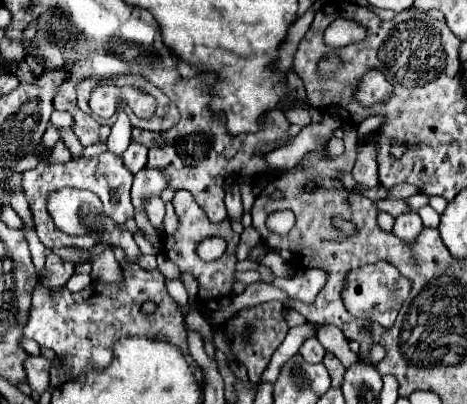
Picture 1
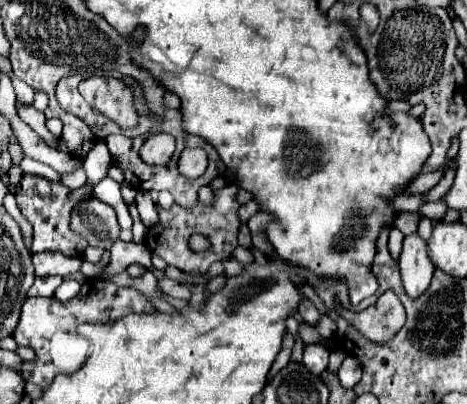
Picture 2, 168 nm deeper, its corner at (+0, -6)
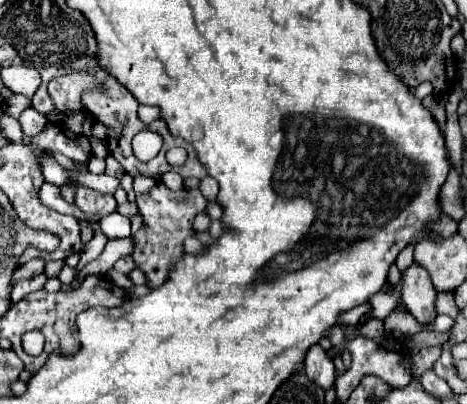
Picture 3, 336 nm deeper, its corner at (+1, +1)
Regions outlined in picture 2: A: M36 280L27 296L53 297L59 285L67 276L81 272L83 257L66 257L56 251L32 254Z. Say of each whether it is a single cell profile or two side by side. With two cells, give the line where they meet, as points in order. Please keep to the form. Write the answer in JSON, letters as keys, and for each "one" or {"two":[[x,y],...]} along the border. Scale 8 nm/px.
{"A":{"two":[[36,276],[59,275],[63,279]]}}

